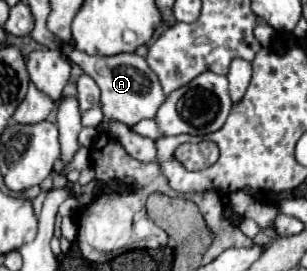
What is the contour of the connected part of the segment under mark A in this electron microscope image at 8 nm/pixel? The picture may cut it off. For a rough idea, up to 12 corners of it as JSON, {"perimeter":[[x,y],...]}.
{"perimeter":[[63,47],[101,87],[109,121],[135,125],[165,101],[137,53],[85,55]]}

